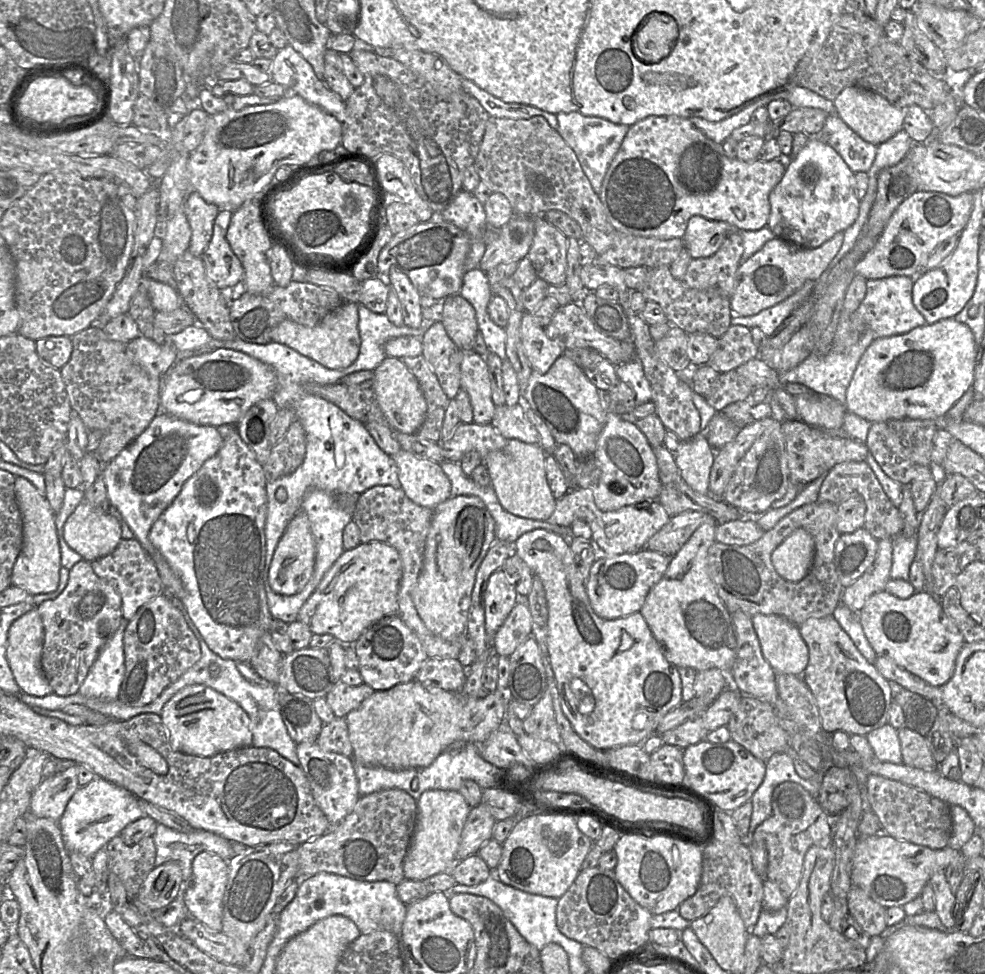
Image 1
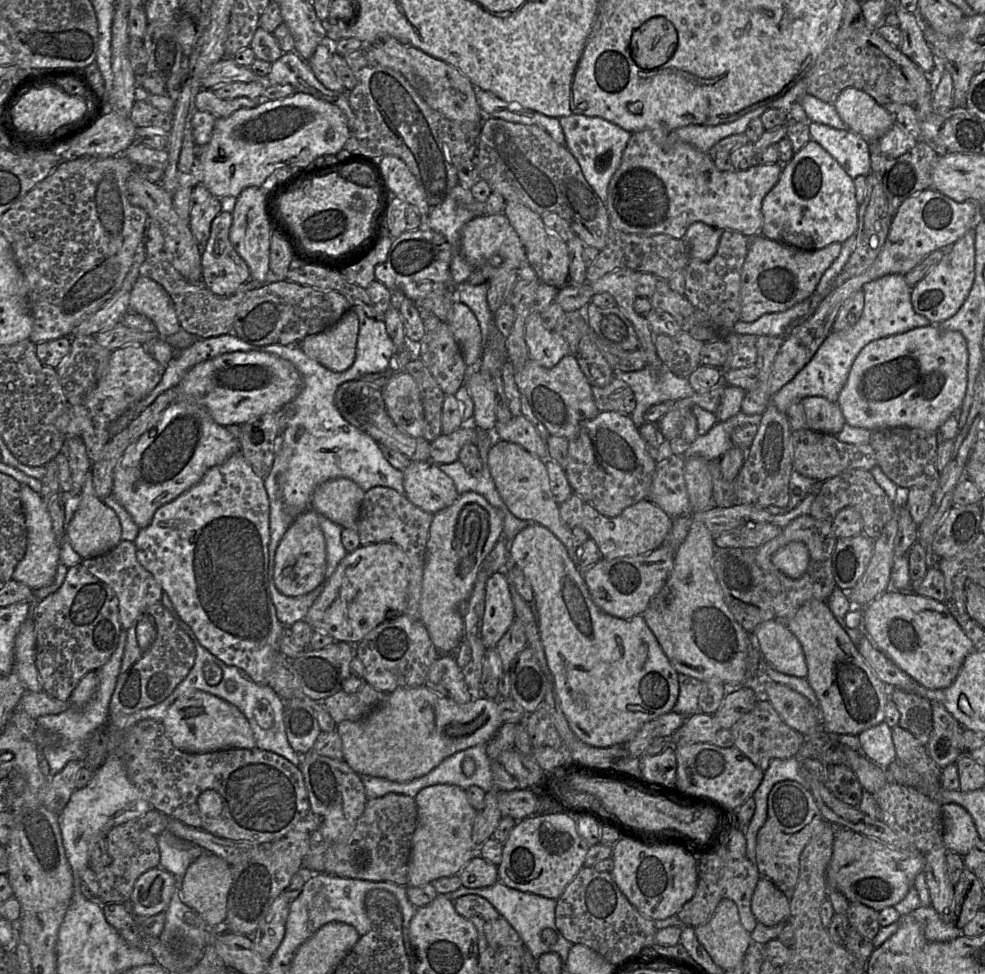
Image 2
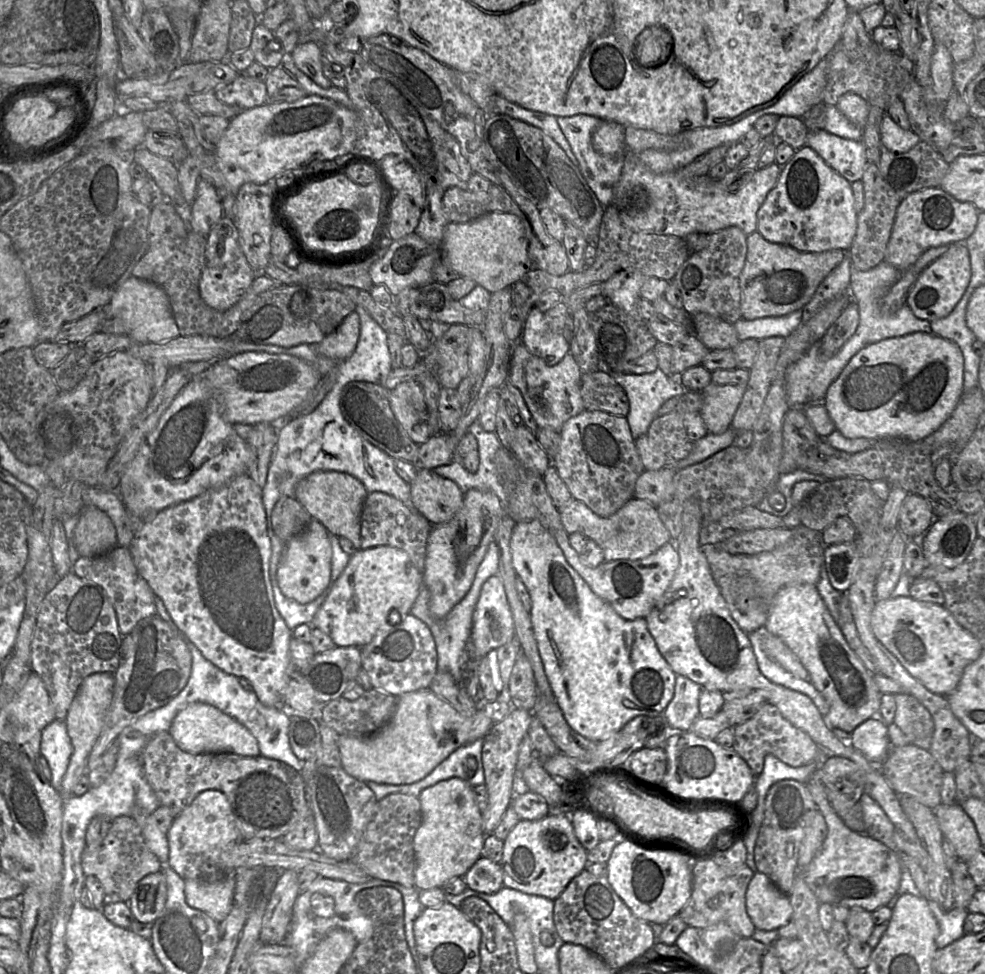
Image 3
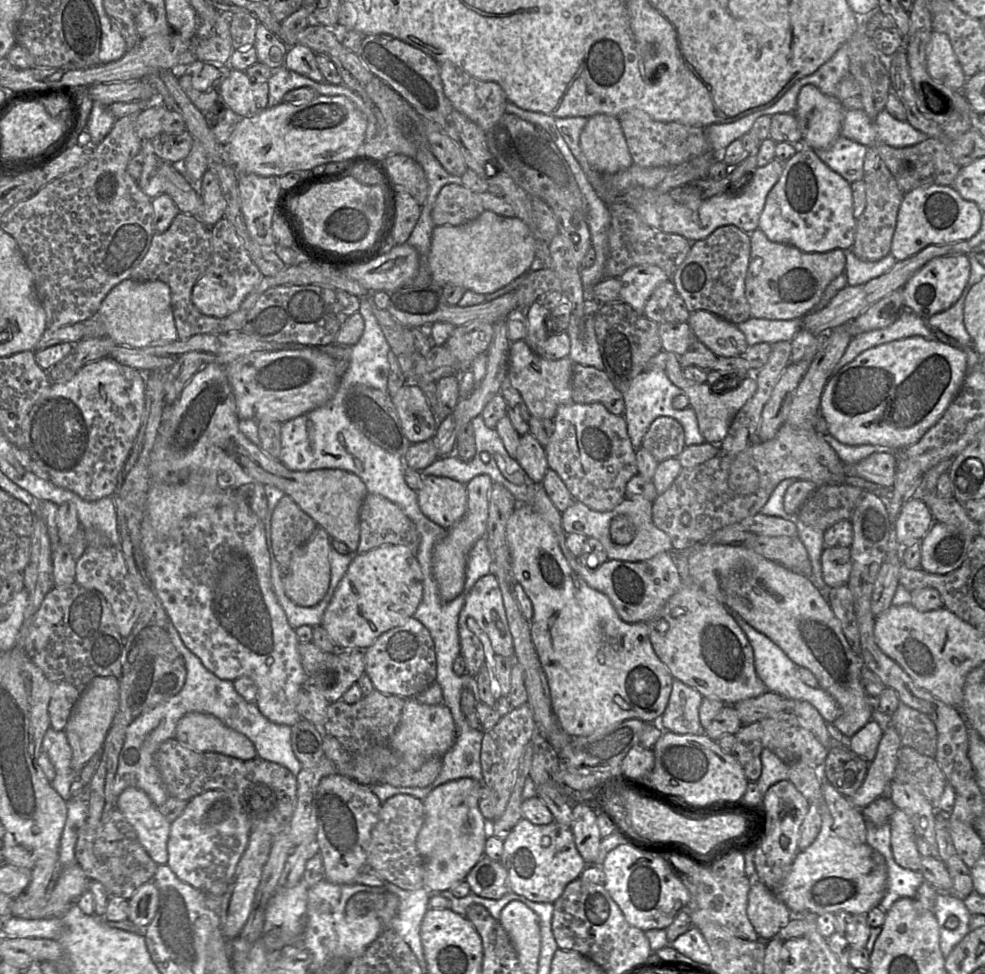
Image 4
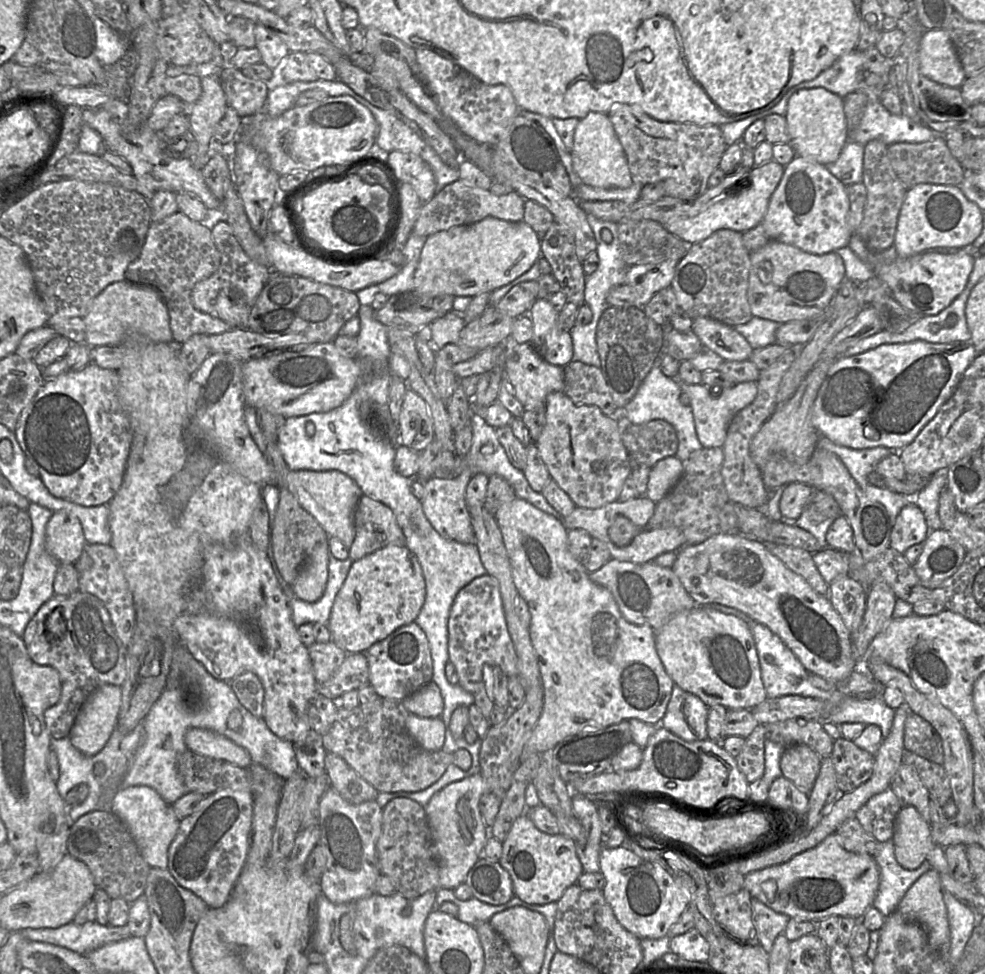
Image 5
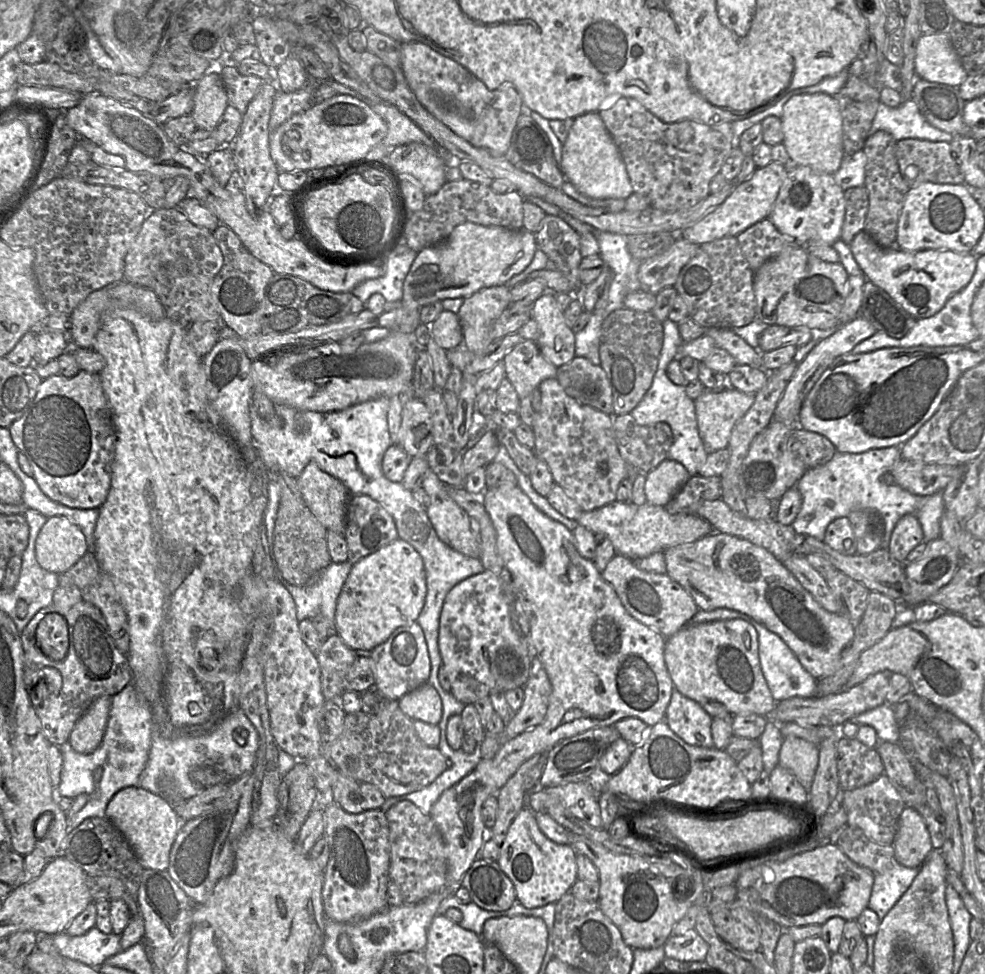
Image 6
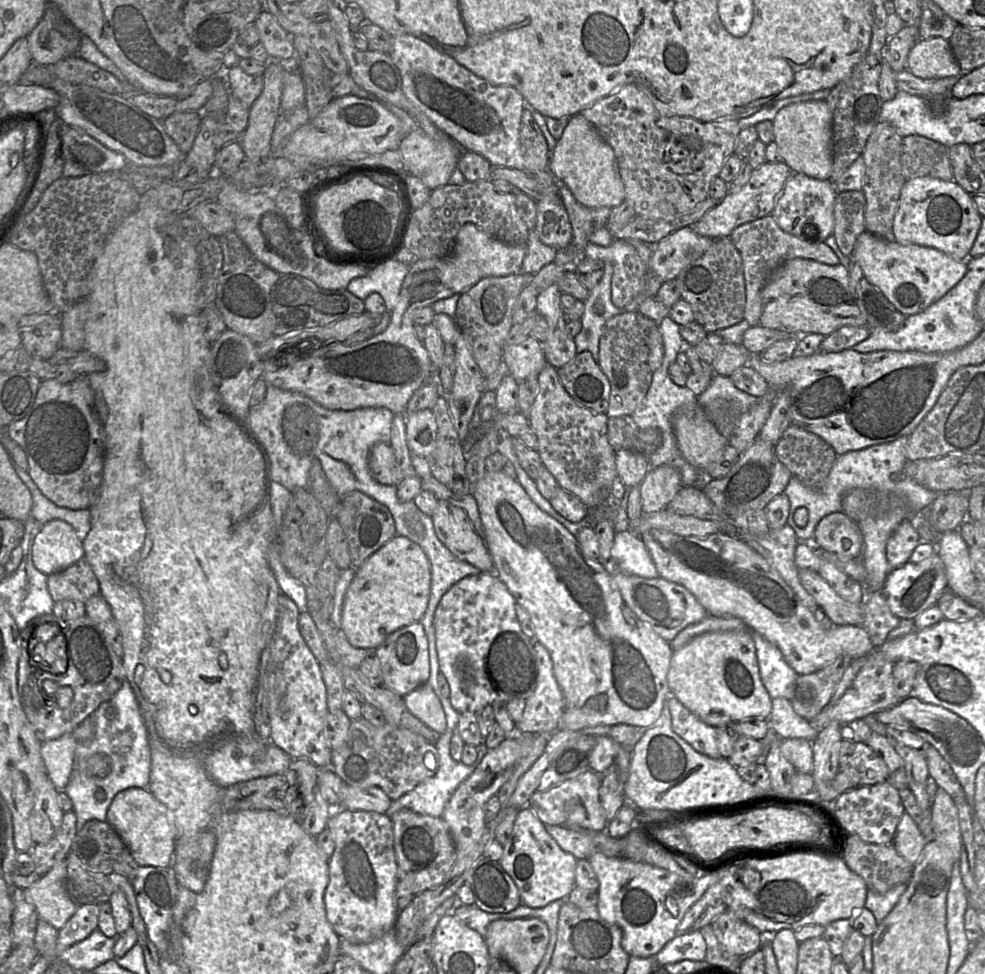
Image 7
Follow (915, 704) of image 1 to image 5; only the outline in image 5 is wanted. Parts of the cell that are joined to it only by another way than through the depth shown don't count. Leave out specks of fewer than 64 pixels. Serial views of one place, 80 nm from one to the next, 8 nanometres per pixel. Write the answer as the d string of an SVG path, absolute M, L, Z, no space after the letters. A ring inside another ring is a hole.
M909 711L903 736L904 748L934 763L944 764L944 751L940 734L933 725Z

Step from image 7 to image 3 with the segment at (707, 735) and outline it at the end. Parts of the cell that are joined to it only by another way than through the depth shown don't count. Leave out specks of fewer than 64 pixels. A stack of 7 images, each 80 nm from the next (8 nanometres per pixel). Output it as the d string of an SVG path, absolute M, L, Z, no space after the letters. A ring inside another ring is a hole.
M676 675L674 695L662 715L673 732L687 732L699 715L702 687L689 678Z

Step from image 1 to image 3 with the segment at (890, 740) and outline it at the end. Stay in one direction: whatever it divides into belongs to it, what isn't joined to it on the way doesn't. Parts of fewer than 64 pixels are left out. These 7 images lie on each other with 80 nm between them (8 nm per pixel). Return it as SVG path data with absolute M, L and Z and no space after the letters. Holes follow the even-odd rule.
M880 717L866 720L852 732L850 745L872 764L882 765L892 748L887 726Z

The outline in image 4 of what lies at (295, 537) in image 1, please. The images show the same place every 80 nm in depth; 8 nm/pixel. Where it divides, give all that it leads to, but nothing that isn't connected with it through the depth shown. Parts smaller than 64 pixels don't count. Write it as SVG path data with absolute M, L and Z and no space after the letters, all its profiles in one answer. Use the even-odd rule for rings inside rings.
M318 526L312 537L293 552L282 582L286 595L295 604L302 607L312 607L320 602L327 593L331 576L330 545L331 538L329 534L325 529Z

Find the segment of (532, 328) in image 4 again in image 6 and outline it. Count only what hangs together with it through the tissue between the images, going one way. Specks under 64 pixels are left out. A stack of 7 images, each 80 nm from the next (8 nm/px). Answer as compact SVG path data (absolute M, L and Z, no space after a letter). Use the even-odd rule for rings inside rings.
M546 291L537 298L532 305L531 317L539 327L540 333L536 342L543 356L557 368L570 362L575 357L575 333L568 326L555 294Z

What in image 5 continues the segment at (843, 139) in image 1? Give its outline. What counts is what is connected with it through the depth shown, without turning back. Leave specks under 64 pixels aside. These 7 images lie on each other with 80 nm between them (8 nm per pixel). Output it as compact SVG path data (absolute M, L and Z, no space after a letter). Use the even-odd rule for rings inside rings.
M848 140L835 162L825 167L845 186L863 182L864 146Z

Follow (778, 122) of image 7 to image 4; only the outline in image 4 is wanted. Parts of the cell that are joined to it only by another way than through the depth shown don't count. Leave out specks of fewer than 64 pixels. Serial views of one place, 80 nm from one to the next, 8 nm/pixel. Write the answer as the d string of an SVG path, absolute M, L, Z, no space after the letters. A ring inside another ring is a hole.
M805 85L797 97L794 115L802 133L802 144L813 150L826 149L841 135L845 108L842 102L832 95L822 93L814 85Z

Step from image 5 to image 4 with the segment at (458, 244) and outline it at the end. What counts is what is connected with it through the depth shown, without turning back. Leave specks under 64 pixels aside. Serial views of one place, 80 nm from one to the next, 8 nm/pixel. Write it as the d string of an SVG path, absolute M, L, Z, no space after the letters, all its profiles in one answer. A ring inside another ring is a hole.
M484 211L467 223L435 226L432 231L428 265L433 283L462 286L484 295L508 285L519 276L535 269L535 238L520 218L505 217Z

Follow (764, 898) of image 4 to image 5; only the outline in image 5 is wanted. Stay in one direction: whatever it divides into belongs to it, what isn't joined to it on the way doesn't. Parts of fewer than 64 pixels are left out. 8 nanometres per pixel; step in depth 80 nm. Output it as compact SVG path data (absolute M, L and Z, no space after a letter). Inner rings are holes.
M751 898L751 908L759 945L769 954L775 939L783 933L790 919L784 914L775 912L757 899Z

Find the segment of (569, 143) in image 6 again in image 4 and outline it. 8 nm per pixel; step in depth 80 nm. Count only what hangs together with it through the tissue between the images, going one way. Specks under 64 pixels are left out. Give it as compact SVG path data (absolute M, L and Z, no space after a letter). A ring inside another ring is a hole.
M595 114L589 117L579 143L590 167L602 175L616 174L633 164L623 130L615 116Z

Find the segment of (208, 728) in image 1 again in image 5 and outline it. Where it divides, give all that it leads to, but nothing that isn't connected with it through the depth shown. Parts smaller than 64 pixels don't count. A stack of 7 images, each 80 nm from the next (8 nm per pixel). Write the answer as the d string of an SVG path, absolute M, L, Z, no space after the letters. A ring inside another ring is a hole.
M191 728L186 732L184 742L187 749L198 755L222 760L241 768L248 767L252 763L246 749L211 730Z

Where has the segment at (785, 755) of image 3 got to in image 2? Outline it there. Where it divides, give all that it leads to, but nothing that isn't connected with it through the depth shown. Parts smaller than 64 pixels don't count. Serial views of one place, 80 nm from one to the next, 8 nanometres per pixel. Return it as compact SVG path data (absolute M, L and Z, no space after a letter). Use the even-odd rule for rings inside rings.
M763 697L744 714L730 729L734 746L763 772L773 759L788 759L797 755L804 743L804 736L788 726Z

